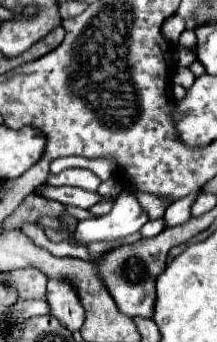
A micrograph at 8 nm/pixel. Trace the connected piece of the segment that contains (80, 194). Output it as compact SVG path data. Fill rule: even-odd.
M39 187L35 193L39 195L45 195L47 199L55 199L59 203L65 203L65 205L75 205L75 207L81 207L81 209L89 209L91 205L99 203L99 201L113 201L115 197L103 197L99 193L91 193L91 191L85 191L85 189L77 189L77 187Z

